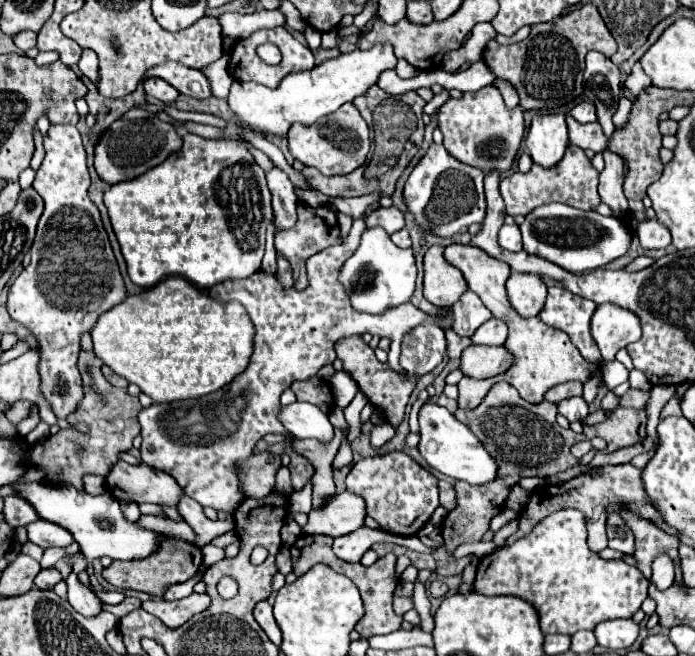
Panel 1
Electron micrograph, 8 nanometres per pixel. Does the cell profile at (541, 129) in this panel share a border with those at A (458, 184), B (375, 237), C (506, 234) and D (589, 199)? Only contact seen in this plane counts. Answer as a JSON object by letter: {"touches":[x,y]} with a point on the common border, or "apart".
{"A":"apart","B":"apart","C":"apart","D":{"touches":[553,165]}}

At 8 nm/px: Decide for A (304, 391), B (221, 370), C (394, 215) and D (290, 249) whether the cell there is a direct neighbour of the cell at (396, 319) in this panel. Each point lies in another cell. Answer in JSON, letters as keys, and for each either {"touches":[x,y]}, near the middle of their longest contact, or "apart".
{"A":{"touches":[302,380]},"B":{"touches":[239,373]},"C":{"touches":[368,214]},"D":{"touches":[307,262]}}

